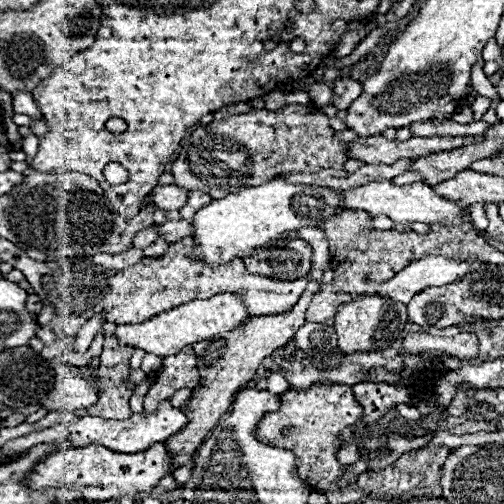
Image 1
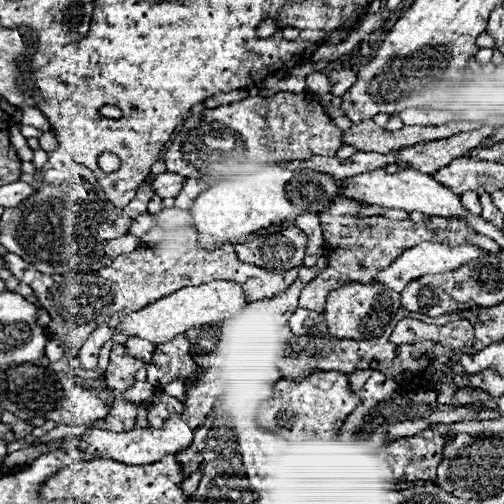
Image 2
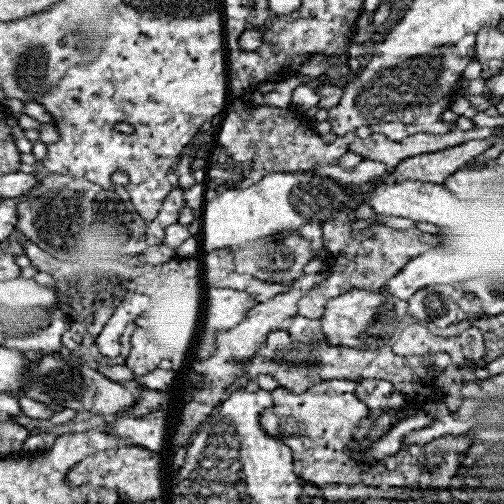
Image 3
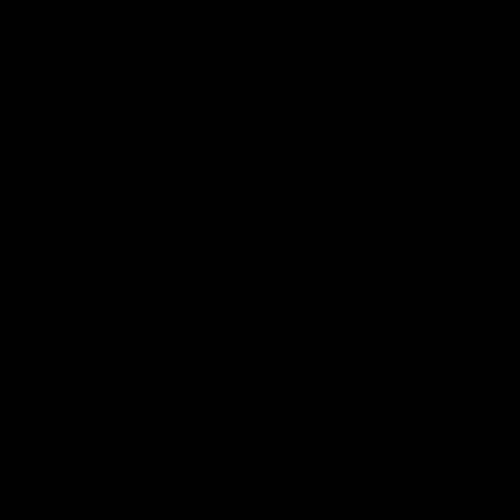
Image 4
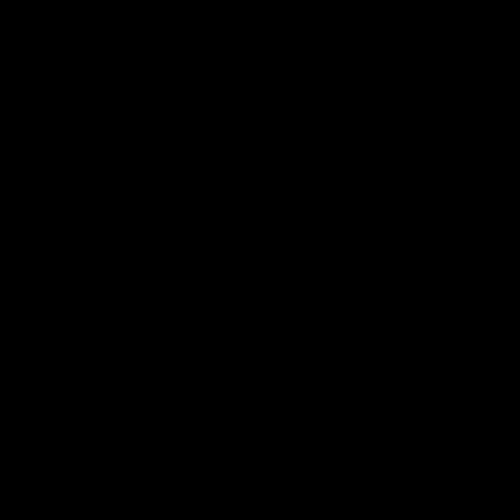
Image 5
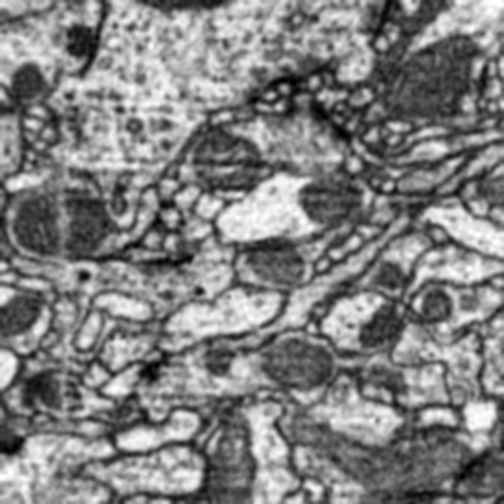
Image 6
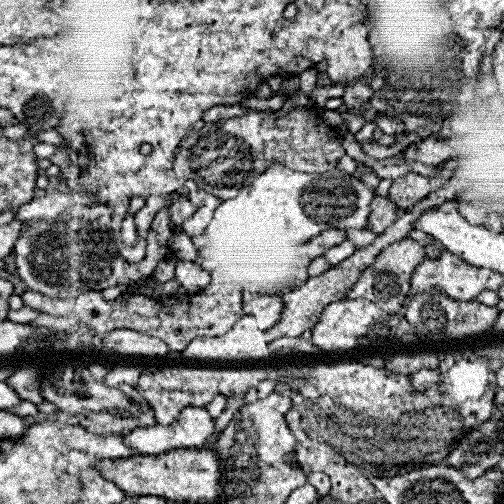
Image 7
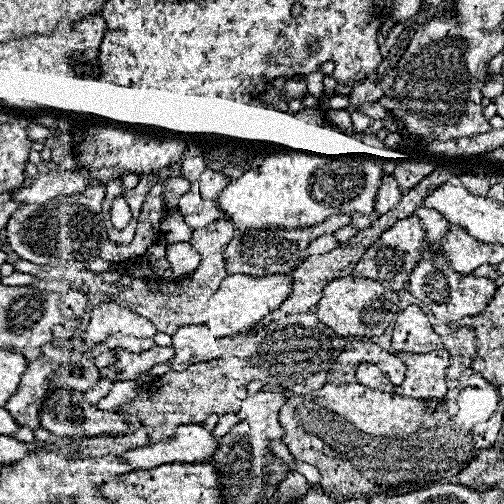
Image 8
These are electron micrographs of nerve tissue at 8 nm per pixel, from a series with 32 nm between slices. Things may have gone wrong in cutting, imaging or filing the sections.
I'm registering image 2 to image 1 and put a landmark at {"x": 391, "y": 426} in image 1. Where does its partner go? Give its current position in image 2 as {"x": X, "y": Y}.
{"x": 384, "y": 414}

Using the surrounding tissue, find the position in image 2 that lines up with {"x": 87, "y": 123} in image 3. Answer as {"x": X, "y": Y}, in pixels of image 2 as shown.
{"x": 74, "y": 107}

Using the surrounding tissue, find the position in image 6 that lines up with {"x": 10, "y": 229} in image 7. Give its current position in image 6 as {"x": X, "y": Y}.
{"x": 0, "y": 200}

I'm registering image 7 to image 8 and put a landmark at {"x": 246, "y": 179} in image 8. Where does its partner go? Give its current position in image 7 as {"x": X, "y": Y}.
{"x": 241, "y": 198}

